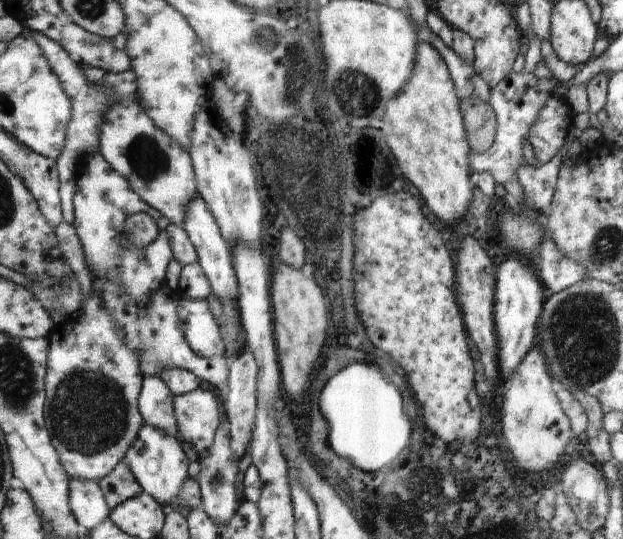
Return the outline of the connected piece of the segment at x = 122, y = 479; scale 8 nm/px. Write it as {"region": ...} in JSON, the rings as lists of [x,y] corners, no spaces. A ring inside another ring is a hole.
{"region":[[[124,460],[107,477],[103,477],[99,481],[99,485],[107,499],[110,511],[115,509],[117,505],[121,505],[142,493],[128,463]]]}

